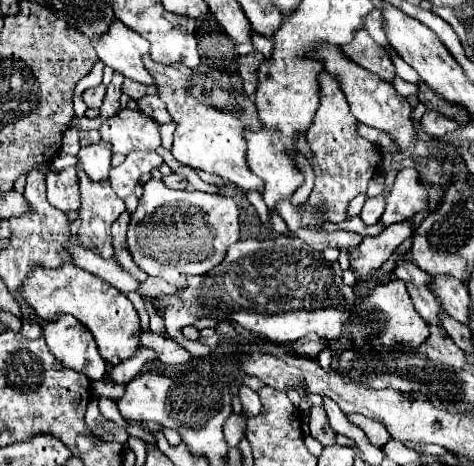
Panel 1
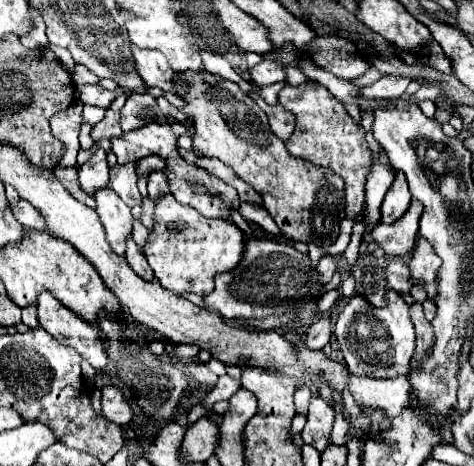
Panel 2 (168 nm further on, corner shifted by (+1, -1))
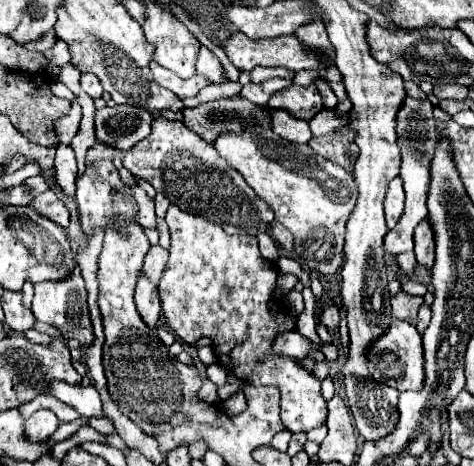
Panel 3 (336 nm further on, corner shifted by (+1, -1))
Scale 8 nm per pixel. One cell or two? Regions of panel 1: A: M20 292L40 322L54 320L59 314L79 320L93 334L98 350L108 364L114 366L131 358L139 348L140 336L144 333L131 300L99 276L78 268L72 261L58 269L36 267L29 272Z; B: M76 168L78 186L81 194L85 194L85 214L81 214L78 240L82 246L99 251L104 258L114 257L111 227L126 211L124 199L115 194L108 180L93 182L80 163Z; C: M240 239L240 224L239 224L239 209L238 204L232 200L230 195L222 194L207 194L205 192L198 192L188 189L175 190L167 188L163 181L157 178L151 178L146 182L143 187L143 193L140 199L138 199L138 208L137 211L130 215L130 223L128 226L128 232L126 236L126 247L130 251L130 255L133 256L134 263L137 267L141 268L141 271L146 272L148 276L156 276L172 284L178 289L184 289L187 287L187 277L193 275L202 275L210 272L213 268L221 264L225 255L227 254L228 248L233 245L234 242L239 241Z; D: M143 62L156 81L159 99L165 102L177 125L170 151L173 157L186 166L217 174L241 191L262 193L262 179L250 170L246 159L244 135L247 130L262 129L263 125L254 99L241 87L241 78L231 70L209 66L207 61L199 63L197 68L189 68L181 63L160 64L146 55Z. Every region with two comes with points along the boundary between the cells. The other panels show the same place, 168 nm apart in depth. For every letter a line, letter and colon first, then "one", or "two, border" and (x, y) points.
A: one
B: one
C: one
D: one

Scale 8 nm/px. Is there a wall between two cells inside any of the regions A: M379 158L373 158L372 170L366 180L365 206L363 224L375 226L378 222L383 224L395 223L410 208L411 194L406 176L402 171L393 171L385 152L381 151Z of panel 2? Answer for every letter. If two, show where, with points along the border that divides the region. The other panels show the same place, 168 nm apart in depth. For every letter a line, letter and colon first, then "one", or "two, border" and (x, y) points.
A: two, border (395, 171), (393, 180), (385, 192), (380, 205), (381, 221)

